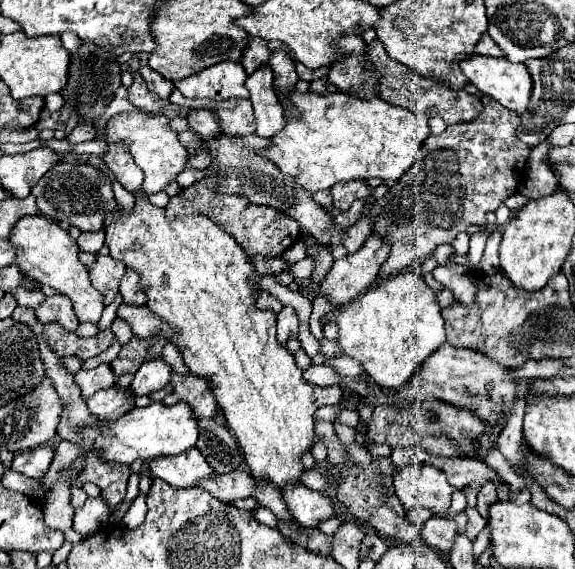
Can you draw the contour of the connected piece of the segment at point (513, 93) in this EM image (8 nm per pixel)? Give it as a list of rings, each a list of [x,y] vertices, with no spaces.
[[[474,56],[470,60],[460,62],[460,68],[472,86],[476,86],[480,92],[492,96],[496,102],[500,102],[508,110],[514,110],[518,114],[524,114],[524,110],[528,110],[528,100],[532,94],[532,76],[528,74],[528,68],[524,64],[512,64],[506,58]]]

